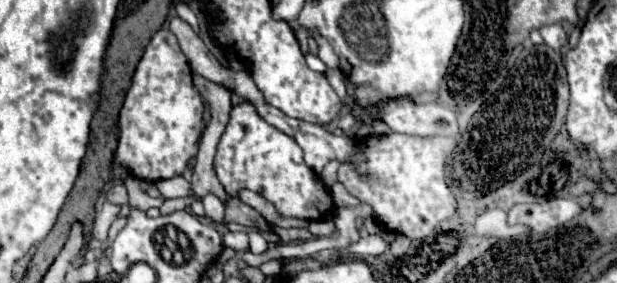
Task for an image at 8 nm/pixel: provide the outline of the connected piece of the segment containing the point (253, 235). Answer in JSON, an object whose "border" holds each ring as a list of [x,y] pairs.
{"border":[[[250,231],[248,237],[250,237],[250,251],[252,253],[264,253],[266,251],[268,243],[264,241],[264,237],[258,231]]]}

